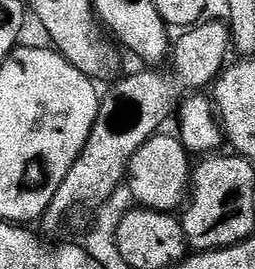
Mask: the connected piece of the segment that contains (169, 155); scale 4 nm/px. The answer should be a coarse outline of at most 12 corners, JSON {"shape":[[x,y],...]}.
{"shape":[[152,135],[131,157],[138,208],[176,212],[191,191],[191,152]]}

